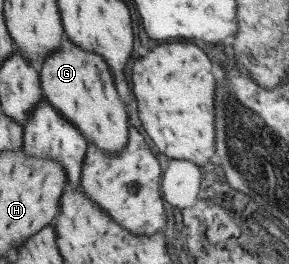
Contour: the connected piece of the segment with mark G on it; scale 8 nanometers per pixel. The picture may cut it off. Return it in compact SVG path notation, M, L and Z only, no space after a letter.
M71 42L45 58L39 75L42 96L78 127L88 143L96 144L105 152L121 152L127 146L127 112L102 56L89 53Z

